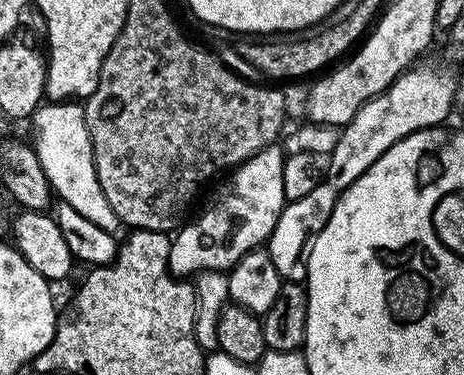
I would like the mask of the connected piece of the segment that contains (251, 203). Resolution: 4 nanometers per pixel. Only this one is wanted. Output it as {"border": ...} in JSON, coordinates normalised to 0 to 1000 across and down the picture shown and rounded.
{"border":[[[597,381],[578,387],[513,440],[491,464],[494,485],[478,499],[468,539],[435,579],[420,581],[416,592],[409,587],[379,613],[364,656],[366,728],[399,744],[427,728],[491,723],[506,701],[515,701],[524,680],[578,645],[619,544],[610,520],[610,435],[616,411],[606,408],[601,389]]]}

